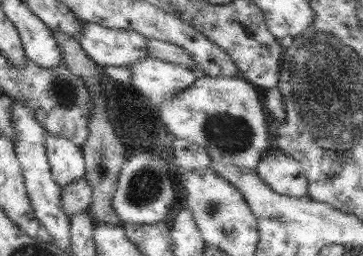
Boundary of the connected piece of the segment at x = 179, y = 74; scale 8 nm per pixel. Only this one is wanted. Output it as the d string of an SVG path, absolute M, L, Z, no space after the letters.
M150 56L128 64L131 71L131 83L157 107L166 100L171 100L179 91L190 87L197 78L197 73Z

